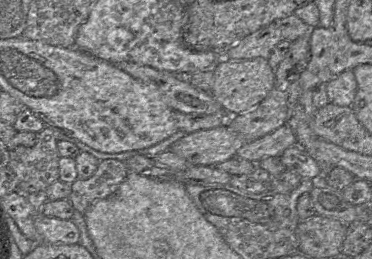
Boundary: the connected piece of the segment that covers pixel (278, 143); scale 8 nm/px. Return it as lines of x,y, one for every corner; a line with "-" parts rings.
289,124
253,141
246,142
236,156
258,163
266,157
280,157
289,147
296,144
296,136

